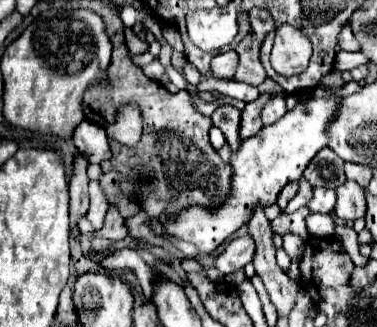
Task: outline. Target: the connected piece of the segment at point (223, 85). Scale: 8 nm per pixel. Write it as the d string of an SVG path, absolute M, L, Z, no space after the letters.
M207 76L203 82L201 82L203 90L217 90L225 96L231 96L235 100L243 100L243 102L251 102L251 100L257 100L259 96L259 90L249 86L249 84L241 84L241 82L229 82L229 80L215 80L211 76Z

